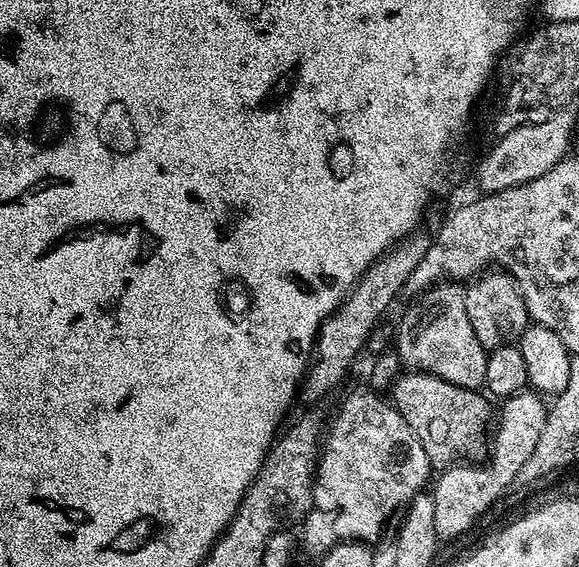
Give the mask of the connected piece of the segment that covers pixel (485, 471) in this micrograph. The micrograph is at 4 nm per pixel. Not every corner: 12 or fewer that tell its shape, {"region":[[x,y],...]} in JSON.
{"region":[[503,400],[488,463],[457,462],[431,484],[440,541],[471,532],[538,445],[545,400]]}

